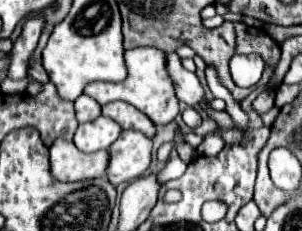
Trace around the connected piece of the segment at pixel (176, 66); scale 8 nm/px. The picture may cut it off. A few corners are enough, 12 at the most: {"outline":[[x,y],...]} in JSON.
{"outline":[[166,54],[166,70],[178,100],[198,106],[204,90],[198,76],[182,66],[178,54]]}

